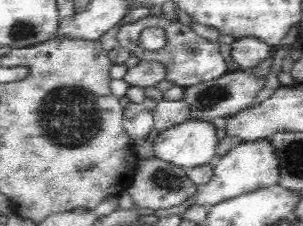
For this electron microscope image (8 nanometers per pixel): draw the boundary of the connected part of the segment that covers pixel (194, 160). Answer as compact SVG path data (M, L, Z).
M190 120L161 132L154 140L154 158L185 170L214 164L219 138L216 125L203 120Z

